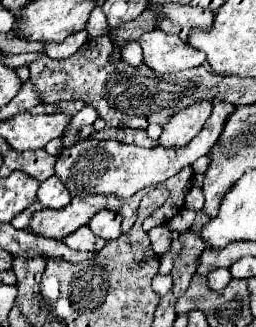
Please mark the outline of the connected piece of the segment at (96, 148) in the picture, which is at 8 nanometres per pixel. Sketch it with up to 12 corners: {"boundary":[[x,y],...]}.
{"boundary":[[230,104],[178,150],[86,138],[56,176],[78,194],[128,198],[206,156]]}

